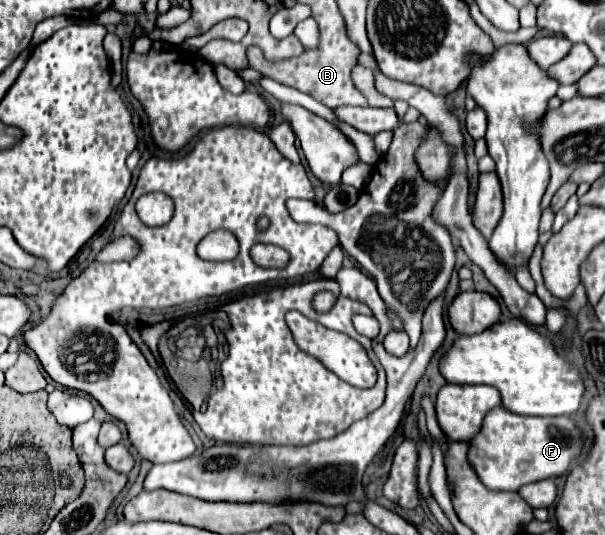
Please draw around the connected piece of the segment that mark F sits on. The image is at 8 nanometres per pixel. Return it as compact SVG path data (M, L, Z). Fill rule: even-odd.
M496 406L484 416L478 436L474 436L468 446L468 462L488 490L516 492L524 484L568 472L574 458L580 454L584 440L568 416L532 418Z

